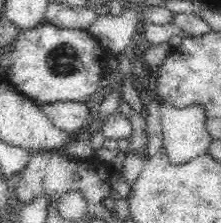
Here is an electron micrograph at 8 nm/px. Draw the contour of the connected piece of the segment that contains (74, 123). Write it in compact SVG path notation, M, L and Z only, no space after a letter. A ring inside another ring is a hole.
M55 102L42 107L51 123L72 138L81 130L88 128L88 109L85 104L75 102Z

